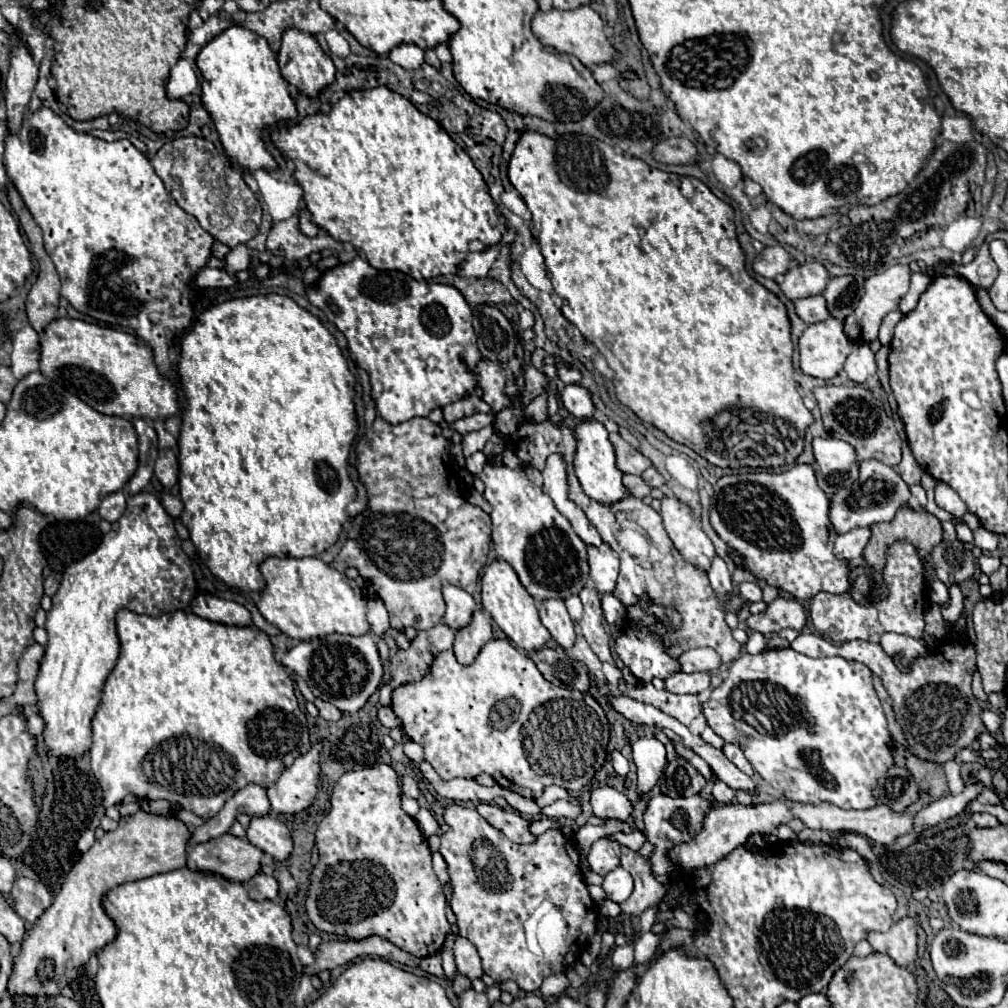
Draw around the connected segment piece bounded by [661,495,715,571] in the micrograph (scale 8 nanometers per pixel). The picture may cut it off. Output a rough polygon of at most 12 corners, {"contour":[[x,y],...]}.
{"contour":[[661,499],[661,517],[673,545],[691,565],[709,571],[711,539],[689,505]]}

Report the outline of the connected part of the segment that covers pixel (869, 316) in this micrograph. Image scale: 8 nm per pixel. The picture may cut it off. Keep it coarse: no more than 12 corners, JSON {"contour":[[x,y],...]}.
{"contour":[[907,265],[865,281],[845,319],[847,337],[871,343],[883,317],[909,289]]}

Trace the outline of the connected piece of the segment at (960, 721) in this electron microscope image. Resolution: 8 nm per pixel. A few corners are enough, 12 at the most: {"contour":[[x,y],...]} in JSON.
{"contour":[[945,639],[901,671],[879,643],[791,647],[879,675],[913,755],[953,761],[985,731],[975,645]]}

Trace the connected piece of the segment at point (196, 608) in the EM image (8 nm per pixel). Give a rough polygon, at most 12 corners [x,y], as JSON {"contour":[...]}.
{"contour":[[197,593],[191,611],[203,619],[253,627],[247,607]]}

